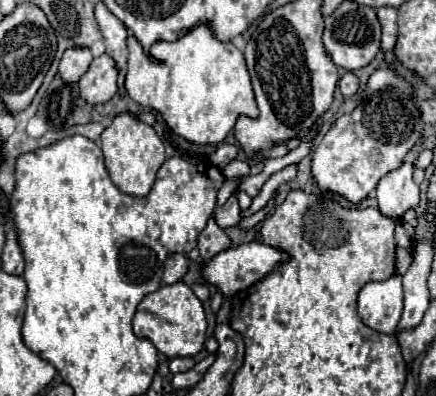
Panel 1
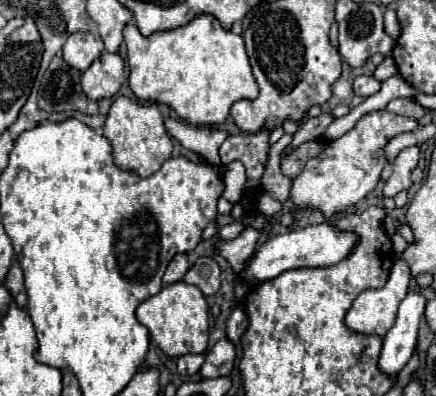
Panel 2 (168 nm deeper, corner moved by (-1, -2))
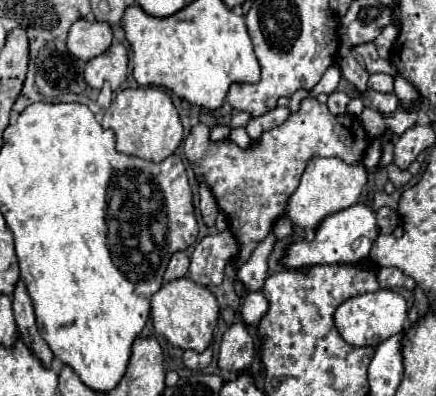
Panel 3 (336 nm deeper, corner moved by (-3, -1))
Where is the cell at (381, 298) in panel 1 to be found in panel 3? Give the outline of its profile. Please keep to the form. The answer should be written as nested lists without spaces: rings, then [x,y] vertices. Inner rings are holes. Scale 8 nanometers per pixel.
[[[377,290],[371,294],[361,294],[345,300],[333,314],[335,326],[343,340],[351,346],[379,346],[389,336],[399,334],[405,328],[407,304],[405,298],[391,290]]]

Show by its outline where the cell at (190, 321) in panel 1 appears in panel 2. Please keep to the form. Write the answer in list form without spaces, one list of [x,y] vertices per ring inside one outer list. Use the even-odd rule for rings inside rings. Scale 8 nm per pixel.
[[[177,281],[175,285],[163,287],[157,295],[145,299],[137,307],[137,319],[151,333],[151,339],[159,345],[159,349],[169,357],[181,357],[187,353],[205,353],[209,341],[209,307],[205,295],[195,289],[195,285],[187,285],[185,281]]]

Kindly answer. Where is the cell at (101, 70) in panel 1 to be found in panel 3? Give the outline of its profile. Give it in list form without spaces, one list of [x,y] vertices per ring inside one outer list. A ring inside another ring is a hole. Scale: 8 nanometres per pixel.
[[[119,42],[111,44],[103,54],[91,58],[85,68],[85,80],[89,86],[101,90],[107,82],[111,90],[117,90],[127,78],[127,48]]]

